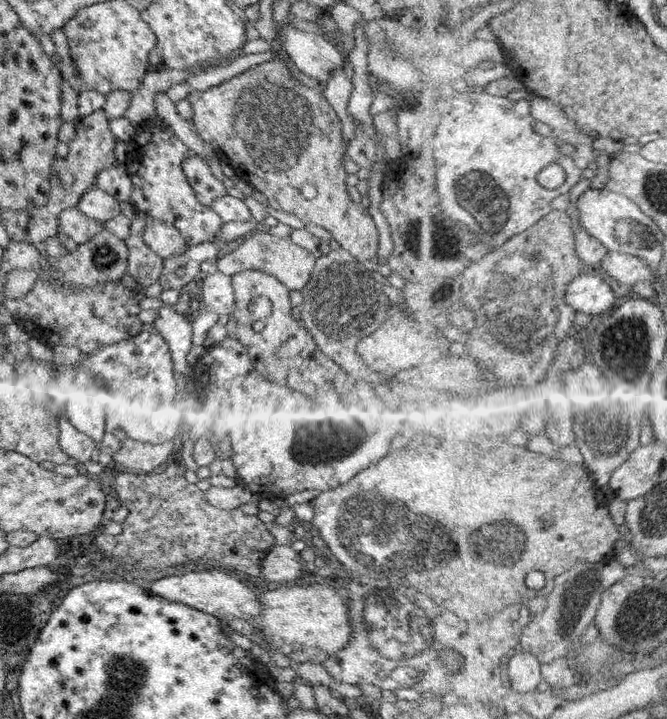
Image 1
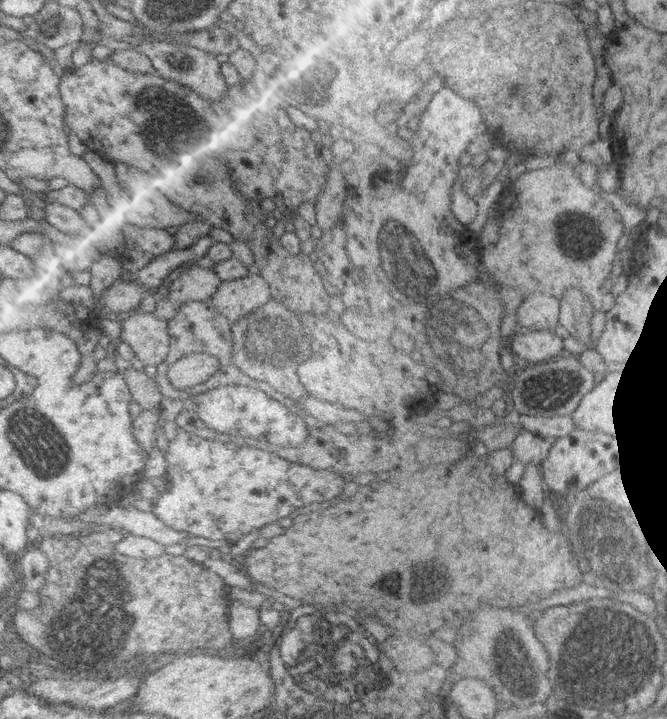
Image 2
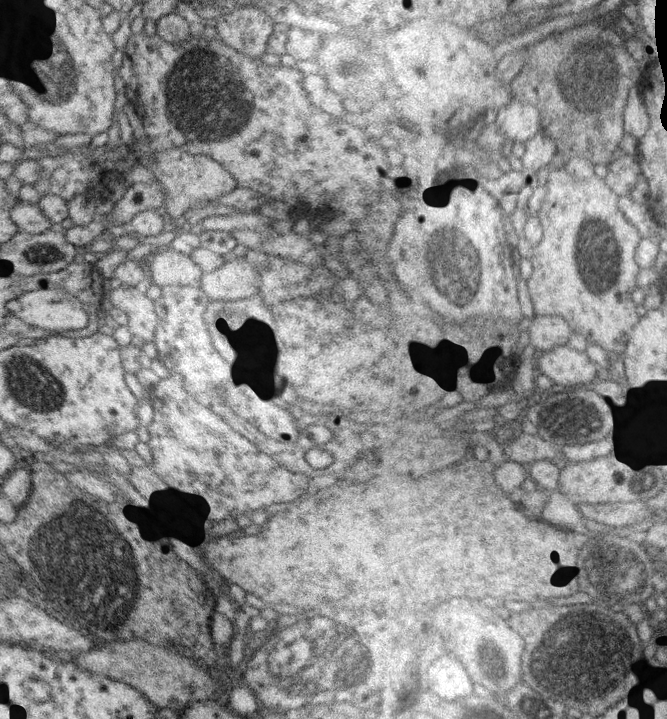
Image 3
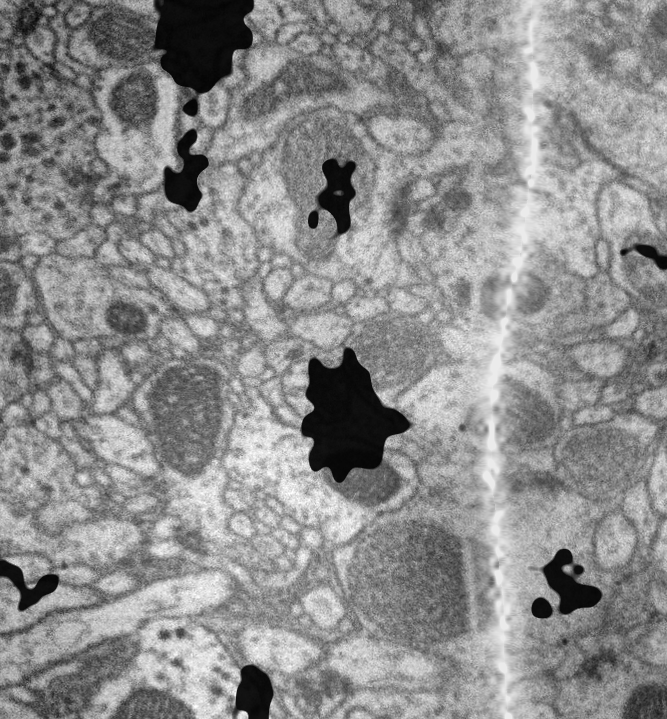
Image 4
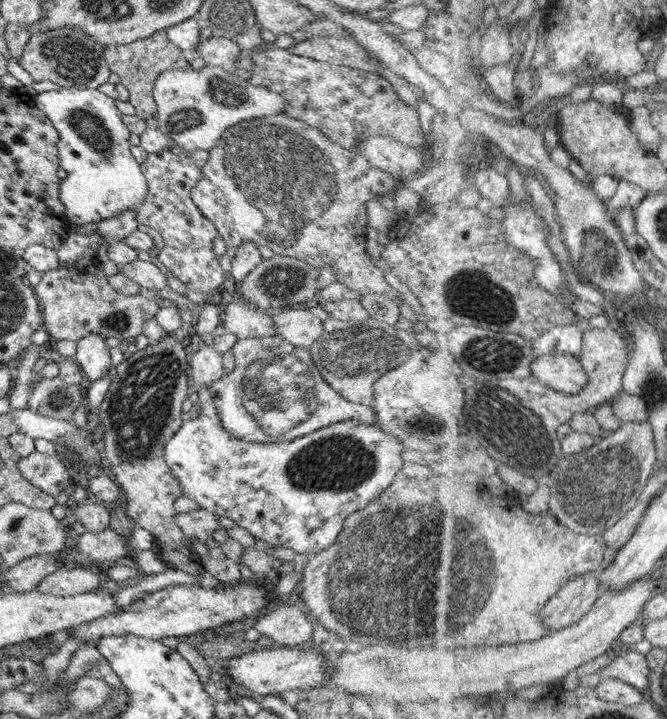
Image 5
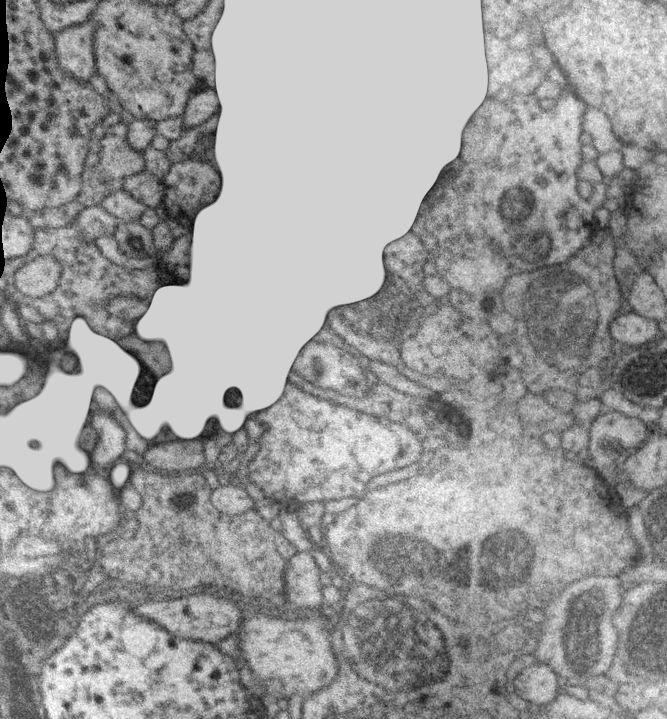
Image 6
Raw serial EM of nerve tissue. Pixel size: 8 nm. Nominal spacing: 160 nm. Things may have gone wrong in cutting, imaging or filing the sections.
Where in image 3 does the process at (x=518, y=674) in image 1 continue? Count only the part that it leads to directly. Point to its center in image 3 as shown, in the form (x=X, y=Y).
(x=448, y=678)

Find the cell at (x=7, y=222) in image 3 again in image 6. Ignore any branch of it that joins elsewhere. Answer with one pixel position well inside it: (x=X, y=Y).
(x=93, y=222)

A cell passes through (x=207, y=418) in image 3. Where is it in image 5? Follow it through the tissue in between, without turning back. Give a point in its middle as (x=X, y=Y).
(x=306, y=490)

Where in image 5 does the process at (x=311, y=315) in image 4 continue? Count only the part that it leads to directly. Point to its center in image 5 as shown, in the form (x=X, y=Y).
(x=300, y=327)

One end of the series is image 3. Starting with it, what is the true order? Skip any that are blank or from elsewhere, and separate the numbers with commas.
3, 2, 6, 1, 4, 5

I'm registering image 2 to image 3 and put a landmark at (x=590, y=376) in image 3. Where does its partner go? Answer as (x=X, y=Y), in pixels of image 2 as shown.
(x=562, y=348)

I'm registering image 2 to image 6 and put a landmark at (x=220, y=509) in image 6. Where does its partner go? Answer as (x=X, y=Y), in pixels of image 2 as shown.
(x=147, y=562)

